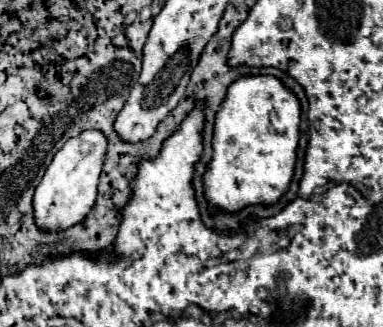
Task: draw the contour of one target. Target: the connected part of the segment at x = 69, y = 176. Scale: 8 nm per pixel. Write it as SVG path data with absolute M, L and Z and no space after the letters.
M88 129L78 137L66 141L66 145L54 155L40 185L34 193L34 221L42 231L66 231L88 215L96 201L96 185L102 171L102 155L106 151L106 137L100 131Z

